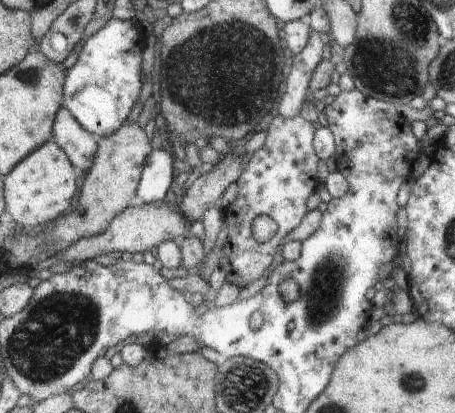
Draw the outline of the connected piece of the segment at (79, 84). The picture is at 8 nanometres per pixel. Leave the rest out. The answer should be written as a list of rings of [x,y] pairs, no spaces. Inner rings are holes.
[[[112,17],[106,24],[104,24],[103,28],[100,28],[96,34],[92,34],[90,38],[86,38],[84,44],[82,44],[82,50],[80,50],[80,54],[78,54],[78,60],[72,68],[67,69],[67,80],[66,84],[63,86],[64,96],[63,96],[63,106],[68,108],[70,114],[76,118],[78,124],[87,130],[90,134],[96,136],[97,138],[107,137],[110,134],[114,134],[116,130],[120,128],[124,124],[124,120],[128,118],[128,114],[130,114],[130,110],[132,110],[132,106],[136,104],[136,100],[138,100],[138,94],[140,94],[140,86],[142,86],[142,33],[132,24],[132,21],[124,21],[120,19],[114,20]]]

